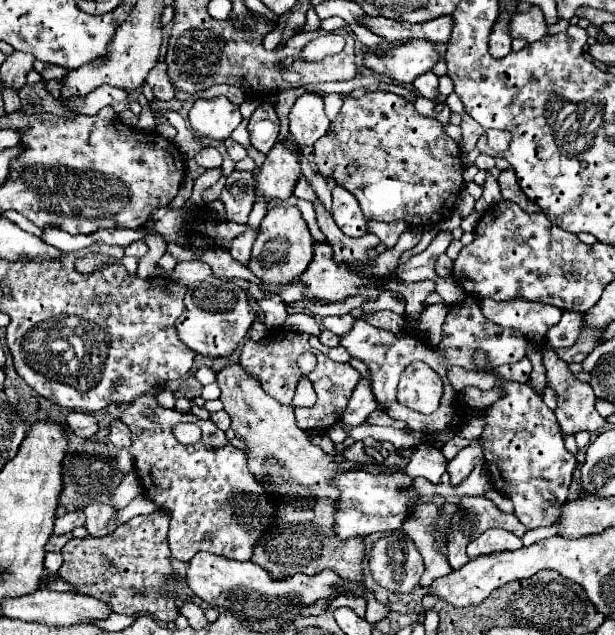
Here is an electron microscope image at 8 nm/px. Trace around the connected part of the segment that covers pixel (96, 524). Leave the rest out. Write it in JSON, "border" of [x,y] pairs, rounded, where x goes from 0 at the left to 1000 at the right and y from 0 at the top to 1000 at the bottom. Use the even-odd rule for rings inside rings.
{"border":[[[146,792],[140,802],[140,833],[146,843],[153,846],[166,846],[172,843],[172,820],[182,817],[182,811],[189,808],[185,798],[172,795],[172,792]]]}

